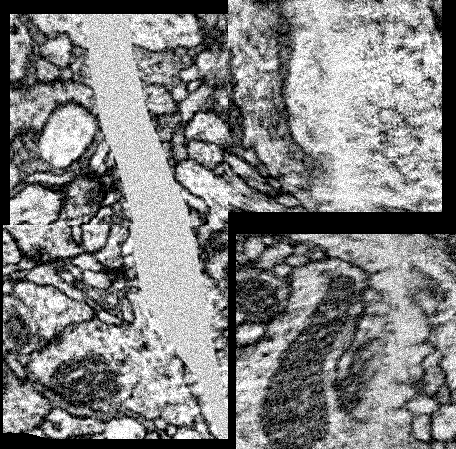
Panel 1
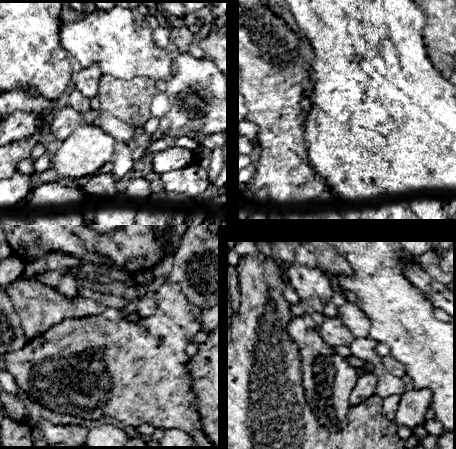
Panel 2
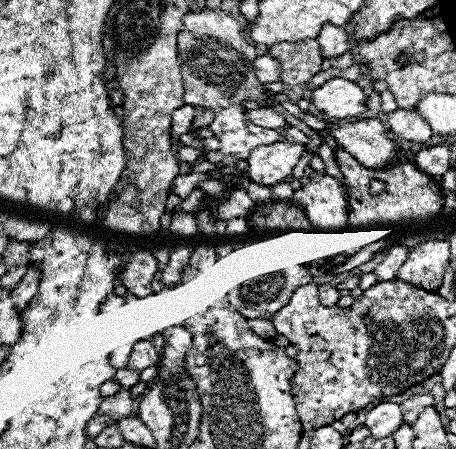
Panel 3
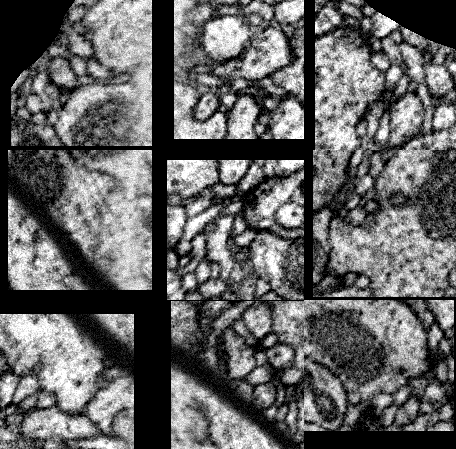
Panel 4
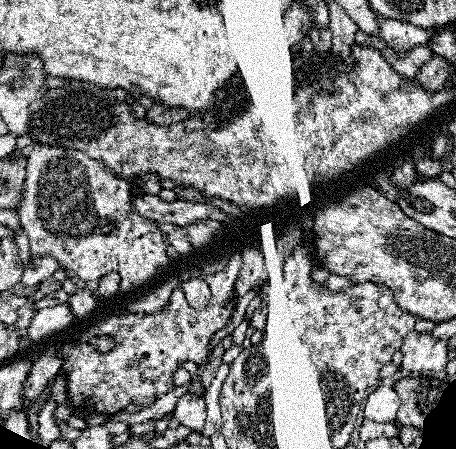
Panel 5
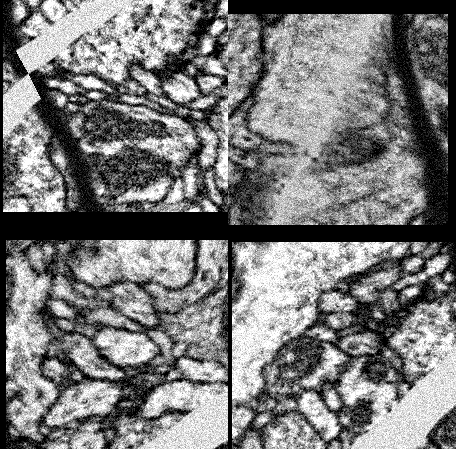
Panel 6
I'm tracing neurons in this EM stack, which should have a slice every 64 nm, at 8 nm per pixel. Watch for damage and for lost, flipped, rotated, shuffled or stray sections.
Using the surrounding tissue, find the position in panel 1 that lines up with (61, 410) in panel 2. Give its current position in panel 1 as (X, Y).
(77, 408)

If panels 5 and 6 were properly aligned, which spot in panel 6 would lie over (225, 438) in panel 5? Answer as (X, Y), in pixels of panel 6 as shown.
(188, 123)

